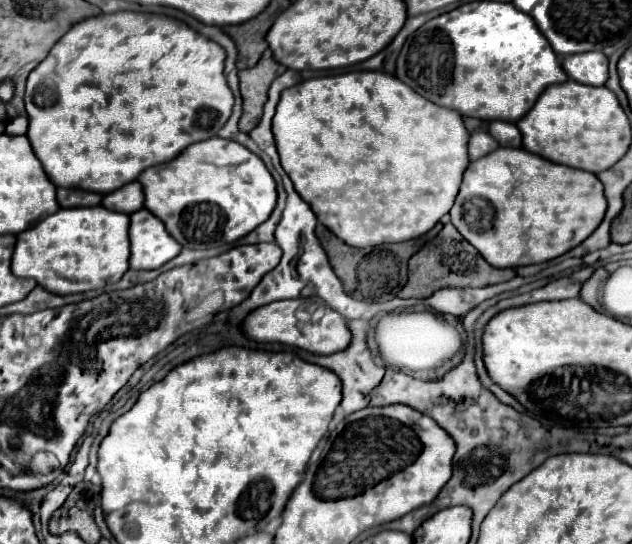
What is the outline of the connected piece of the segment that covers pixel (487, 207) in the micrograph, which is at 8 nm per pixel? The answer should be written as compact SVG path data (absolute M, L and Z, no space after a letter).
M499 147L483 159L469 163L461 191L449 215L457 231L483 255L487 263L493 263L493 267L521 267L551 261L581 245L605 217L605 207L607 199L603 183L595 173L557 165L525 149Z

